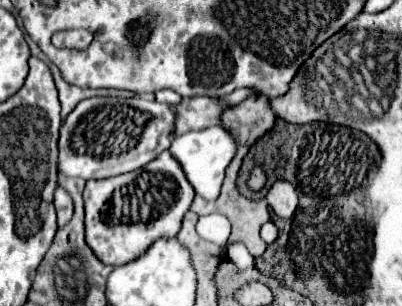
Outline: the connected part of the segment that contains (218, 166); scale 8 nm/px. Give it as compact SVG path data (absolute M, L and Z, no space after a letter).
M216 124L216 126L204 128L204 130L186 132L186 134L178 136L176 140L172 140L170 152L182 164L182 168L186 172L186 178L194 186L196 194L206 198L206 200L214 200L220 194L224 172L226 172L228 164L232 162L232 158L236 154L236 140L222 124Z

